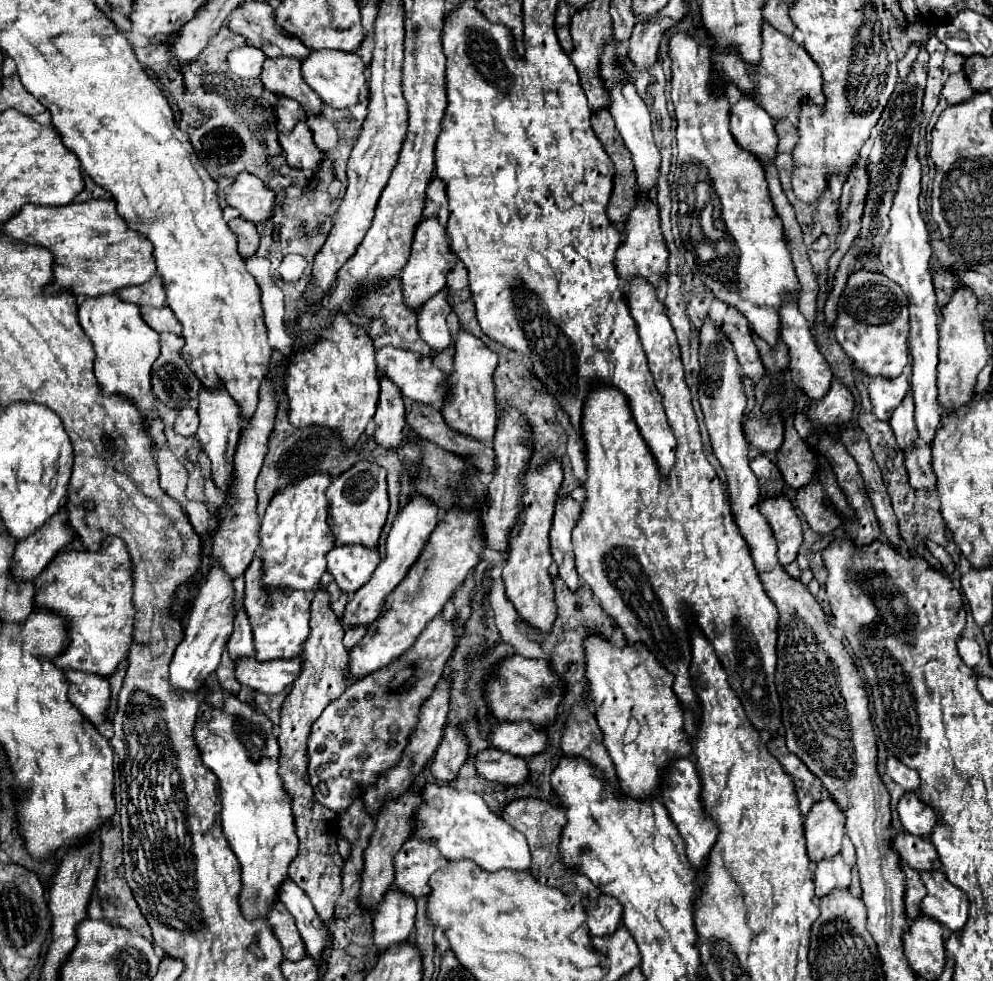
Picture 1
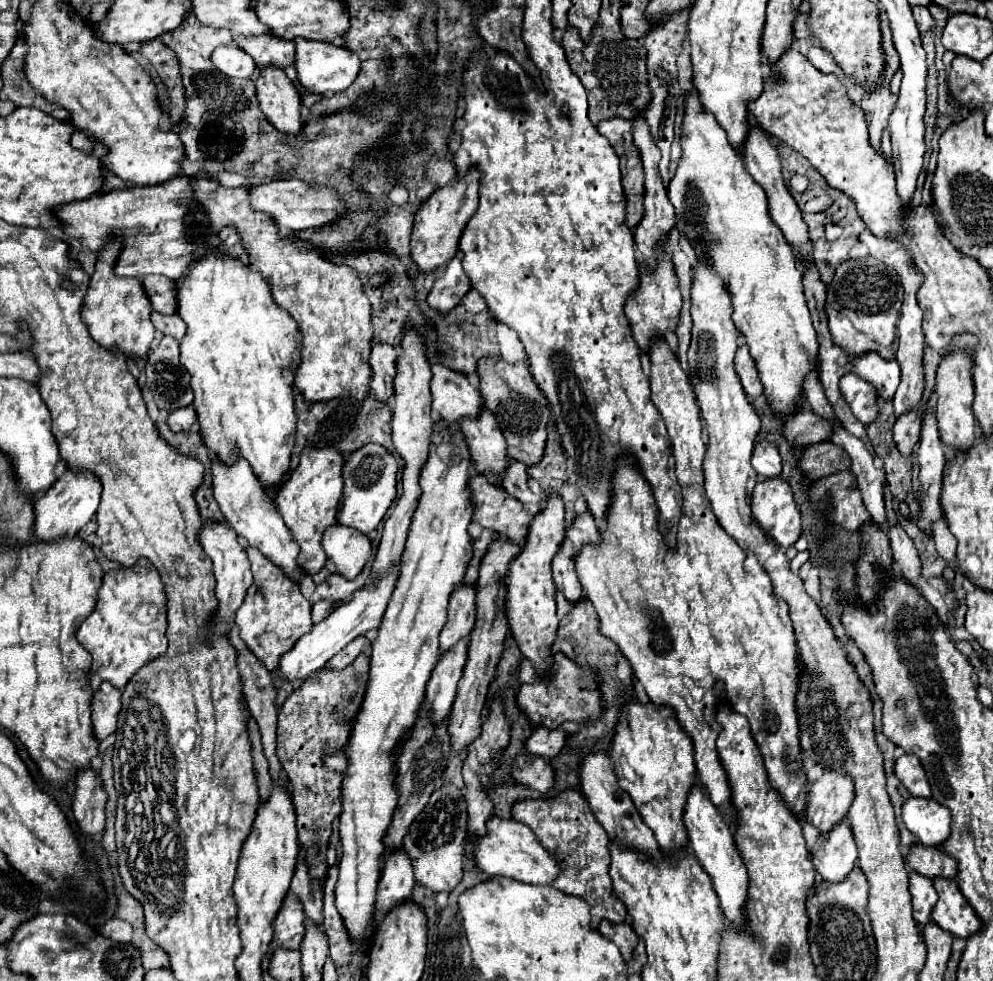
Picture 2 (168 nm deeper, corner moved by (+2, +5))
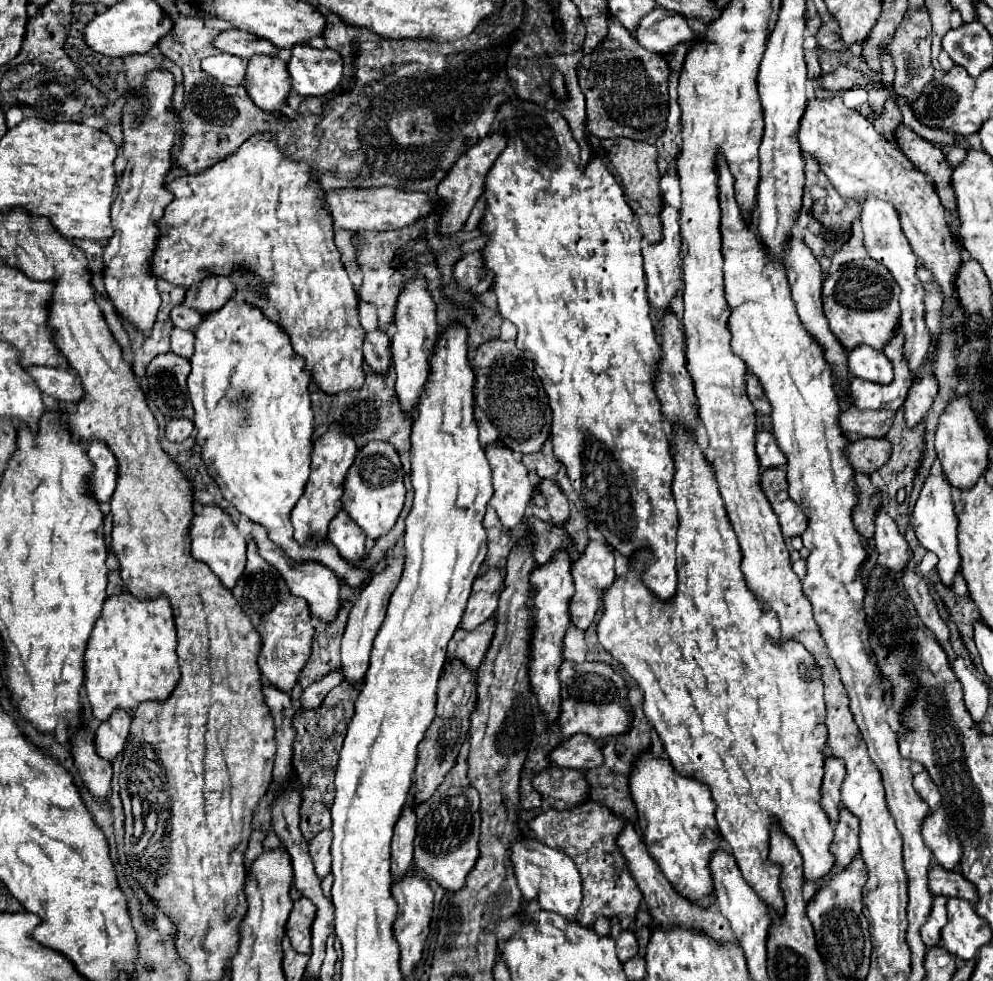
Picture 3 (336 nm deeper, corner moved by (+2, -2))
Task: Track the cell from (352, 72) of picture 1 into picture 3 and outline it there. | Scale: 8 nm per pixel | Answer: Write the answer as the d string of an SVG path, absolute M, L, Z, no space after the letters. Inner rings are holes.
M297 45L291 51L291 61L287 63L287 71L291 75L291 87L303 97L325 95L331 93L343 79L343 59L333 49L315 49L311 45Z

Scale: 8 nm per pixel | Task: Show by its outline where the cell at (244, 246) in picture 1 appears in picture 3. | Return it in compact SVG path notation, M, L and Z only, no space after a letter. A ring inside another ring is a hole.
M209 275L207 279L191 285L185 295L185 303L199 313L221 309L235 293L235 283L229 275Z

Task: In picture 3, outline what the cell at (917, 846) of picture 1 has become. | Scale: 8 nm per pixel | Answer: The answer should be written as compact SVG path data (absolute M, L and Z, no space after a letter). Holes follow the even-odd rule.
M941 865L929 869L929 891L933 895L961 897L961 899L969 899L971 903L977 903L977 891L973 883L969 883L961 873L943 869Z

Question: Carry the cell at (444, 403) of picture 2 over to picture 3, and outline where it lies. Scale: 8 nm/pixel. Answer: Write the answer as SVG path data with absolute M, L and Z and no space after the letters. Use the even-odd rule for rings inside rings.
M475 403L473 409L475 409L475 423L477 423L477 429L479 429L479 441L481 441L481 445L497 441L499 435L497 435L497 429L493 429L489 417L483 413L483 409L477 403Z

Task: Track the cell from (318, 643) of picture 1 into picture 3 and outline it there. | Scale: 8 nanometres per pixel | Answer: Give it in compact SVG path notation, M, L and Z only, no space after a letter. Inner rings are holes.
M343 681L337 685L325 701L317 709L299 707L293 715L293 771L301 783L301 833L307 841L311 841L319 831L331 829L331 805L335 799L335 767L339 759L339 751L347 733L347 725L353 717L353 703L361 691L363 683Z

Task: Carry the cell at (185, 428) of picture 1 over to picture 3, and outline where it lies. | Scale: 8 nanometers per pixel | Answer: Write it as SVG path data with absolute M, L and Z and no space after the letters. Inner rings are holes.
M171 419L165 429L165 437L169 441L185 441L193 431L191 419Z

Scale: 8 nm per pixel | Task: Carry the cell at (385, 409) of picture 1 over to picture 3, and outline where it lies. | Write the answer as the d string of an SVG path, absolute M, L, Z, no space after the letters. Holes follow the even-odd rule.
M373 331L365 335L363 345L365 363L371 367L375 375L387 375L391 367L391 349L389 349L389 337L383 331Z

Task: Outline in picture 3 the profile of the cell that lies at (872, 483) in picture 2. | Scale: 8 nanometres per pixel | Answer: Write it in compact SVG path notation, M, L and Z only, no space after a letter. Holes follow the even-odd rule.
M883 507L875 513L875 547L877 547L877 563L901 573L911 561L911 553L907 541L897 529L897 523L887 515Z

